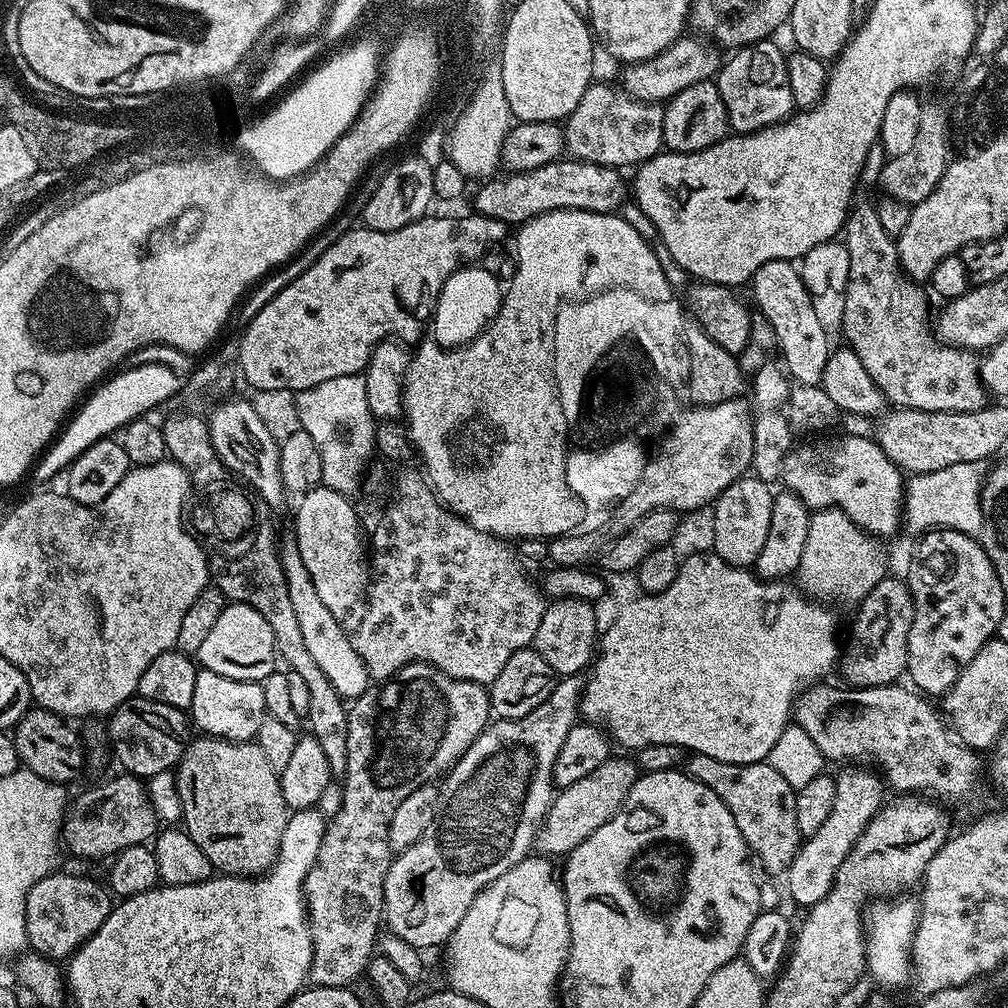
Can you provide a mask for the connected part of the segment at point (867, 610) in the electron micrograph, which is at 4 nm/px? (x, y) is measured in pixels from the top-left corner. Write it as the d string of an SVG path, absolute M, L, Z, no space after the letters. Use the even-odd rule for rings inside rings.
M886 578L882 582L878 582L878 586L874 586L874 590L870 590L870 594L866 594L866 598L860 601L858 607L855 609L856 617L852 620L852 633L848 636L848 644L843 645L842 655L838 661L839 671L844 671L844 676L849 685L854 688L869 688L870 686L886 686L887 684L895 684L903 677L908 670L908 639L910 638L910 622L914 622L914 602L912 595L908 589L907 583L903 579L892 580L893 578Z

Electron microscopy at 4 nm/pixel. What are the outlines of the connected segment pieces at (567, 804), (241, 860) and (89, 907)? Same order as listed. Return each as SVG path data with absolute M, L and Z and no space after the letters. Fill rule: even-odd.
M610 756L606 762L602 762L593 773L586 774L581 781L561 789L552 799L552 804L544 817L544 823L538 832L534 848L537 853L556 858L556 855L566 856L578 847L582 841L590 836L599 826L605 825L610 818L617 815L623 809L625 798L628 797L633 784L640 777L639 765L631 758L616 758Z
M205 735L199 739L193 739L187 745L174 768L176 793L182 806L183 831L188 833L194 846L206 854L217 873L237 878L259 877L276 860L282 830L286 830L290 815L286 798L282 798L279 775L270 767L270 762L266 762L266 754L262 754L254 742L219 740L217 736Z
M57 870L34 882L26 894L26 938L35 955L60 962L76 952L106 922L114 907L113 897L103 883L88 876Z

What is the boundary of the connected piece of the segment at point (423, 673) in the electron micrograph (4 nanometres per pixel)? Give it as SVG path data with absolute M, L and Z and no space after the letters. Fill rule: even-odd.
M406 664L396 671L391 680L370 686L361 696L351 701L348 708L348 737L346 738L346 750L348 751L348 765L342 777L344 797L342 806L336 816L327 821L322 846L318 846L318 856L314 858L314 864L304 878L304 905L308 907L308 929L312 935L312 965L308 971L308 980L317 988L346 988L355 985L355 980L365 975L368 961L374 955L374 949L378 944L376 930L382 926L382 913L384 911L384 879L388 873L388 867L392 864L394 853L388 844L390 834L390 818L394 818L394 810L402 806L402 801L409 794L414 794L423 784L431 784L442 773L445 773L470 745L479 737L481 732L490 723L490 692L485 685L455 680L450 678L442 670L438 670L432 664Z

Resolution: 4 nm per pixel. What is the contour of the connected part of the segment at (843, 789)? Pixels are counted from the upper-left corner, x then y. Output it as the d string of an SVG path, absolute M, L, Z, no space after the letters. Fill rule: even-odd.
M848 766L841 772L844 773L835 777L834 807L831 808L826 822L822 822L817 832L801 843L787 872L782 876L787 899L801 904L801 909L804 910L826 898L838 874L838 866L846 862L846 854L850 854L854 842L858 842L862 830L866 830L868 823L873 820L886 800L883 781L871 767Z

